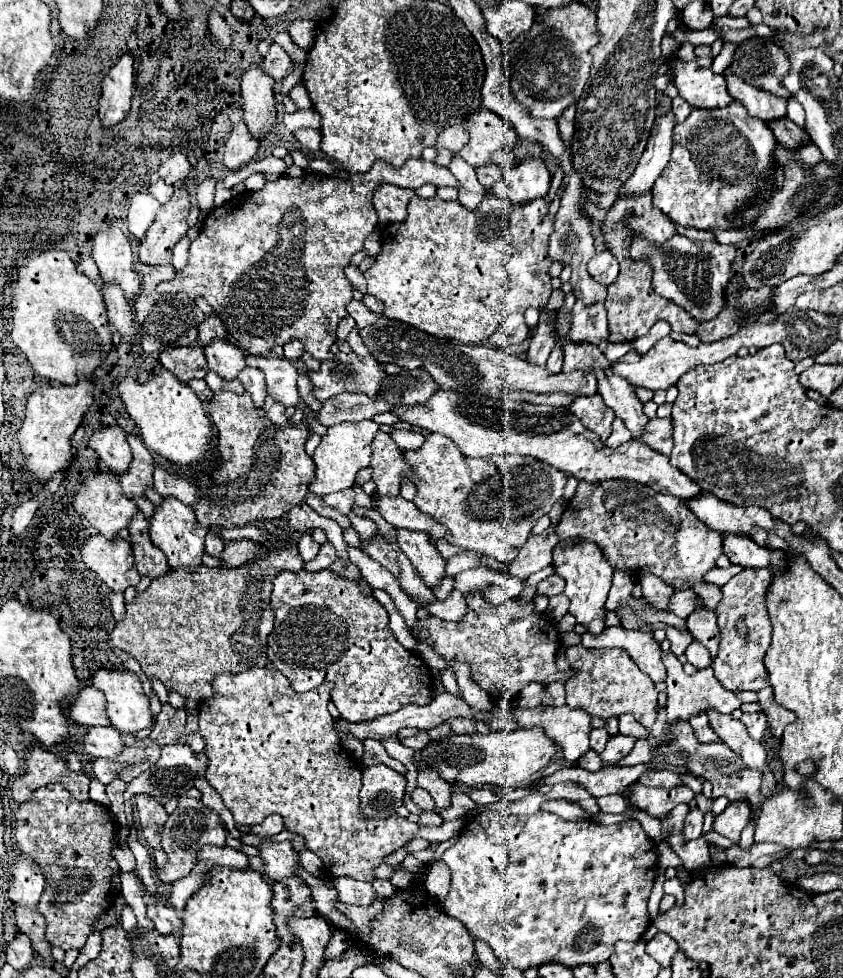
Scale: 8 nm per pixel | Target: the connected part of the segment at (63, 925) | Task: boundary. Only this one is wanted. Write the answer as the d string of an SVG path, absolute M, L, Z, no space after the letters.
M49 784L17 808L15 838L19 850L29 854L45 874L45 892L37 910L47 920L47 940L63 950L81 950L91 934L91 922L121 894L119 866L111 858L117 836L109 810L91 800L75 800L63 784Z

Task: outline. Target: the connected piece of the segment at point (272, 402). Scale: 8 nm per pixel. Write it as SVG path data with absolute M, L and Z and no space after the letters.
M267 396L265 398L265 406L263 406L267 418L275 424L275 426L287 426L287 418L285 418L285 406L279 404L273 396Z

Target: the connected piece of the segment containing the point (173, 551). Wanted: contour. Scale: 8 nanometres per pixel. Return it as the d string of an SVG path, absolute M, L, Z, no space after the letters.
M163 498L163 502L153 510L153 518L151 518L151 530L149 536L153 540L155 546L159 546L163 550L163 554L167 556L167 562L173 570L177 568L197 568L201 564L201 556L205 552L205 534L209 530L199 526L195 520L195 512L191 508L187 508L183 502L175 500L175 498Z

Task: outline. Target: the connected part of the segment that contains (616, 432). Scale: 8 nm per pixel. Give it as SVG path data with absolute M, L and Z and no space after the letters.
M615 418L615 422L613 422L613 432L611 432L611 436L605 440L605 446L609 446L609 448L619 448L621 444L629 442L631 438L633 438L631 432L629 432L629 430L623 430L623 420Z

